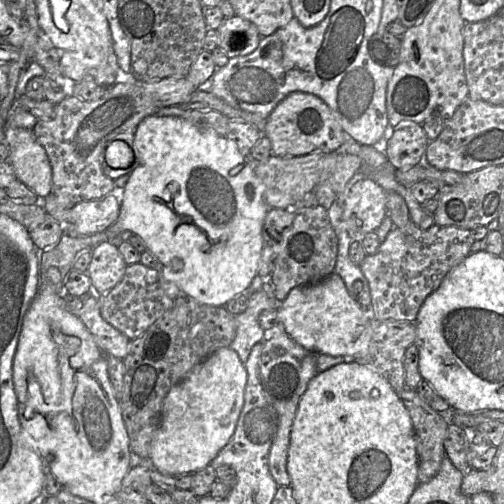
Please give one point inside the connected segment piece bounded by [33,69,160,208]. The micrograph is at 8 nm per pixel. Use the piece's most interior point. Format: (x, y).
(73, 139)

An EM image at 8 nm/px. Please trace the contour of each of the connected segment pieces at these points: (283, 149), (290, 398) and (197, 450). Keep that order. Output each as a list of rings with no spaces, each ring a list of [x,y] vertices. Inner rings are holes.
[[[292,92],[277,104],[266,119],[262,135],[270,140],[272,154],[279,157],[331,153],[346,141],[345,132],[332,110],[316,95],[304,92]]]
[[[287,333],[275,334],[264,342],[260,358],[260,381],[279,417],[278,431],[269,452],[269,470],[279,486],[291,484],[287,472],[290,433],[299,401],[308,383],[317,374],[316,354],[297,344]]]
[[[230,347],[212,353],[166,395],[162,419],[152,439],[149,461],[163,474],[195,473],[217,456],[234,434],[244,405],[247,371]]]

